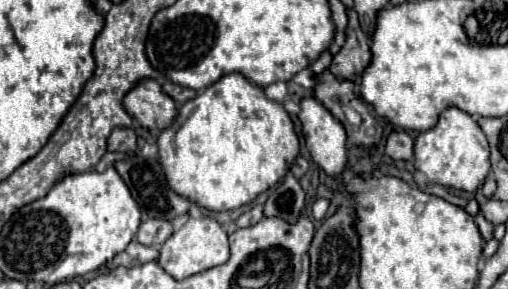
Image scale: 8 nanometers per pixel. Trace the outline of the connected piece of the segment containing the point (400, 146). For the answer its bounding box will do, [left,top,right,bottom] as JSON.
[386,132,414,160]

